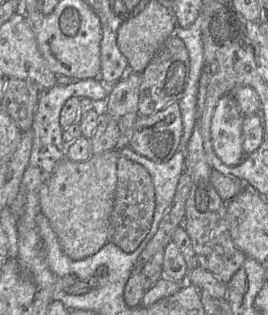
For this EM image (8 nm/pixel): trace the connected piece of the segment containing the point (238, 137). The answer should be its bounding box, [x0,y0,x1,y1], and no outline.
[210,94,245,166]

